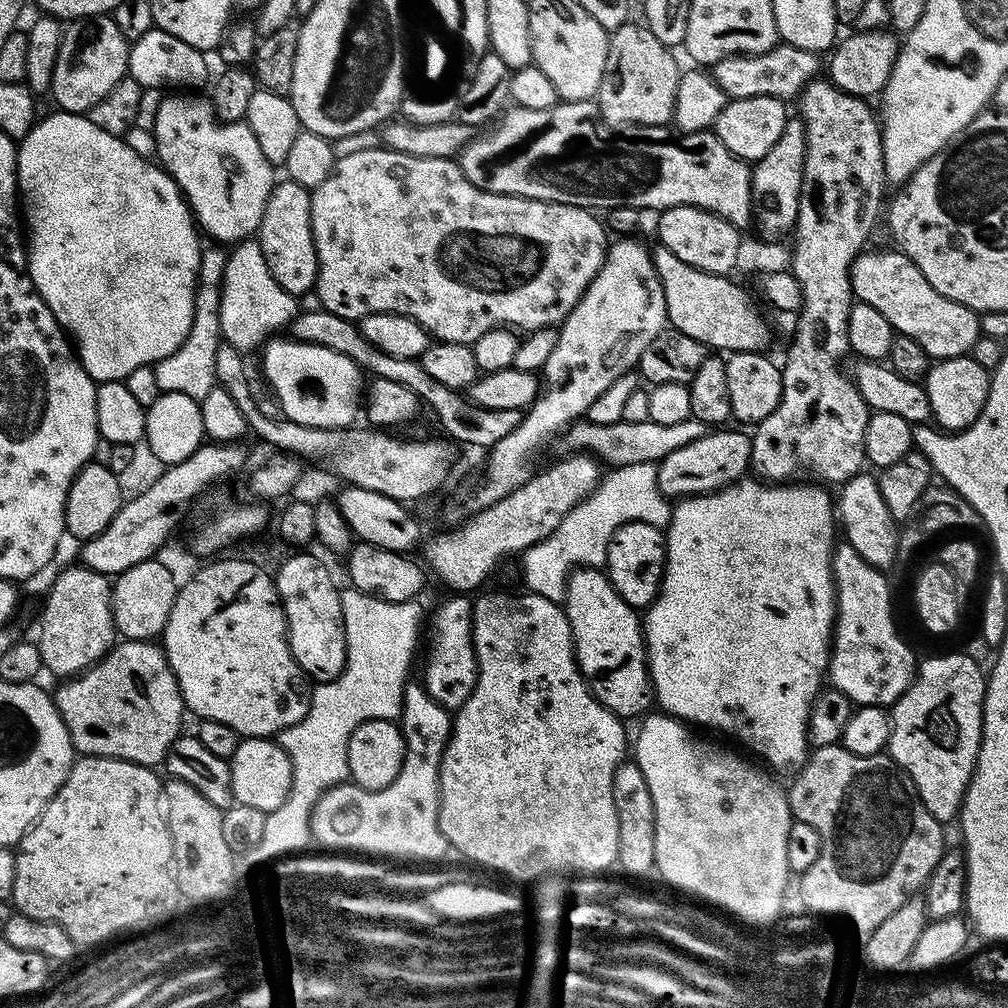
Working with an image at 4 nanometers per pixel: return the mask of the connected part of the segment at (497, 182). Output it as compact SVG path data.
M592 100L558 102L550 106L550 110L526 110L512 106L484 131L473 135L472 141L458 154L462 174L466 174L468 181L478 186L478 190L531 200L549 200L551 204L569 204L589 210L607 210L618 206L630 206L633 210L663 210L685 204L707 208L741 230L753 223L751 167L726 150L720 139L707 131L679 133L668 126L645 124L617 124L613 127L600 119Z

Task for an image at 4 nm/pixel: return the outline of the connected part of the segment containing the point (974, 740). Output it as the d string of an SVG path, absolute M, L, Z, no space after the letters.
M948 652L945 656L932 656L929 660L921 659L916 670L916 679L912 681L912 685L906 690L906 694L902 694L902 698L898 698L895 704L891 705L890 708L892 733L888 739L887 751L890 753L892 759L896 761L896 765L904 769L904 773L914 782L916 792L922 798L926 810L930 810L930 814L934 814L934 818L941 822L949 822L948 820L955 821L957 817L959 817L964 795L968 789L969 782L972 781L972 771L976 765L976 759L978 758L980 735L982 734L982 726L984 725L985 687L985 669L980 669L980 664L974 657L967 656L964 652Z

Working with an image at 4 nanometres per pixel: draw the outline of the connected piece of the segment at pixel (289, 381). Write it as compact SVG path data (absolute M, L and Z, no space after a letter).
M272 338L263 345L262 353L264 352L264 376L268 379L268 384L272 387L272 392L276 395L276 400L280 403L280 408L287 419L298 422L299 424L305 424L306 426L314 426L315 428L347 428L353 423L352 420L356 416L356 411L361 411L362 408L362 388L360 392L360 377L362 377L362 371L358 365L352 361L350 357L346 357L341 353L335 352L332 349L324 349L322 345L310 345L304 343L293 342L291 339L276 340L280 338Z

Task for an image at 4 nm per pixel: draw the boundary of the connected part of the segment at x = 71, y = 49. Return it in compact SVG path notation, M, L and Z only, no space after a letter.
M111 15L86 16L73 20L65 27L62 46L58 46L58 62L54 62L54 78L52 79L51 99L56 99L55 107L65 112L88 114L96 103L102 102L129 75L128 55L130 42L118 30Z

